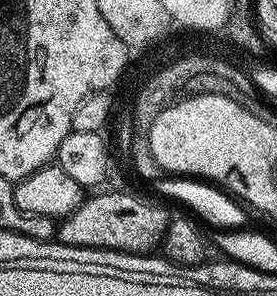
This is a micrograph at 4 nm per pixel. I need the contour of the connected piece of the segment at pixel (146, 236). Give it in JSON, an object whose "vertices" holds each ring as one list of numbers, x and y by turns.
{"vertices":[[103,191,100,195,88,194,77,209,64,215,57,227,58,242,66,247,98,247,100,251,125,251,128,253,151,253,162,244,163,233,169,222,169,214,155,203,146,203,135,195,123,191]]}

